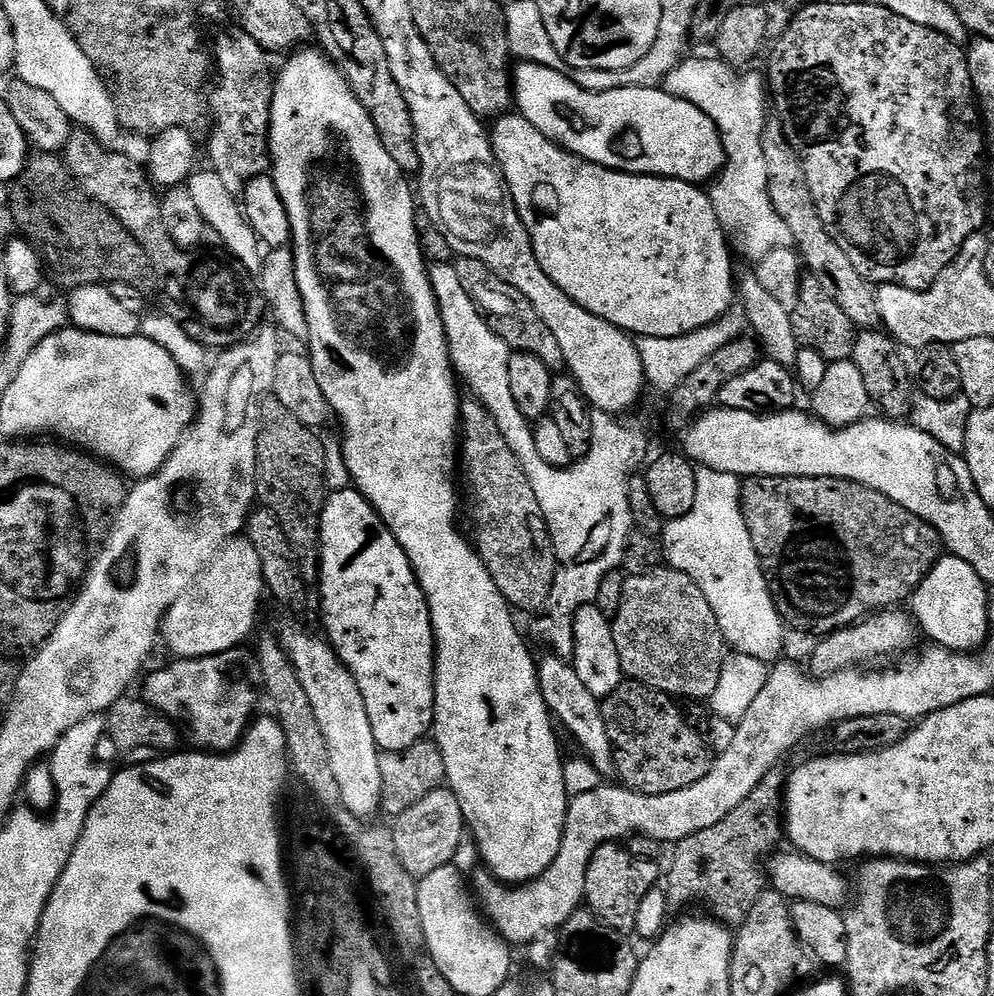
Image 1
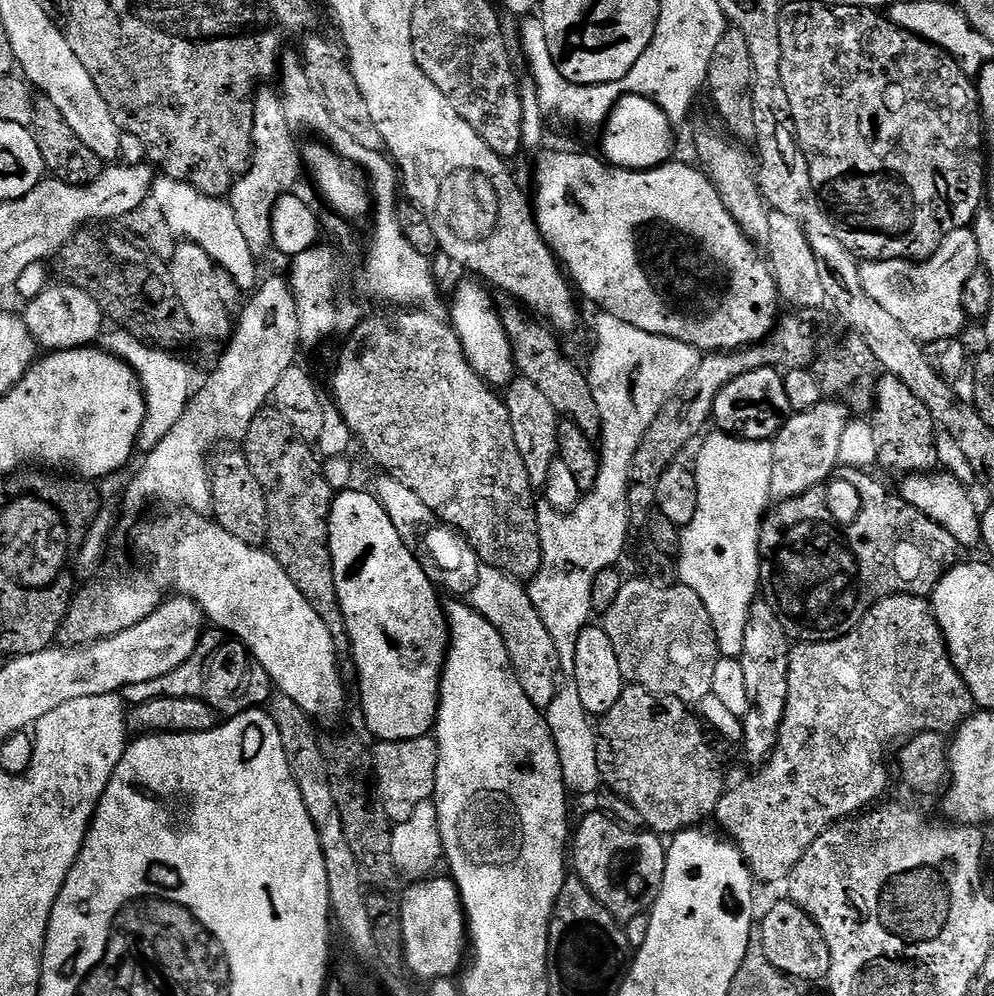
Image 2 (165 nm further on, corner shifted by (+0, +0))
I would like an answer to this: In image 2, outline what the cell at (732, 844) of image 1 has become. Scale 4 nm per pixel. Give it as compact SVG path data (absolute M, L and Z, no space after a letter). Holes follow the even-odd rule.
M888 596L886 599L878 601L860 620L860 625L850 629L845 636L838 636L834 640L797 643L789 651L788 657L790 658L790 678L788 679L786 714L782 718L782 726L776 739L776 748L767 763L759 769L761 772L757 776L742 781L737 788L729 787L725 791L724 797L718 802L714 813L714 820L720 823L721 829L719 828L719 831L731 840L736 849L744 855L744 860L753 877L757 881L765 880L768 884L774 883L775 880L787 881L788 875L792 873L794 866L802 858L802 854L806 854L806 850L810 848L814 838L818 838L831 824L849 816L855 816L861 810L875 805L881 799L879 796L888 788L888 768L883 764L884 744L894 743L893 745L895 745L917 732L951 733L974 712L970 690L958 674L956 667L952 665L952 659L948 657L948 647L936 621L936 615L932 612L931 603L922 596Z

